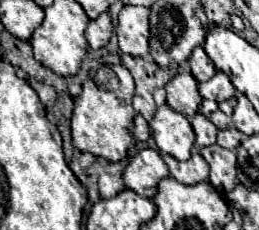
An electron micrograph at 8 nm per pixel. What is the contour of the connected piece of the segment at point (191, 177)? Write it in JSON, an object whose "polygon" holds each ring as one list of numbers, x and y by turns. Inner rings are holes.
{"polygon":[[196,149,192,151,192,157,186,159,186,161,178,161,172,155,162,155,162,159,168,165,170,175,184,185,194,185,194,183,200,183,200,181,208,181,206,161,202,159,202,155]]}

